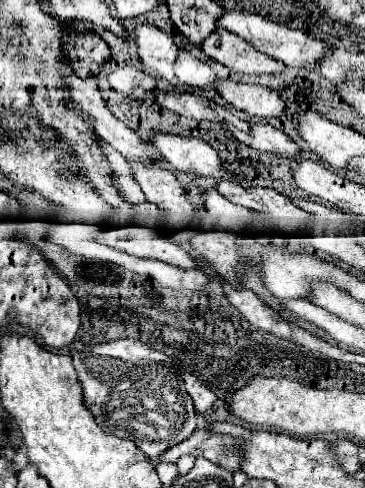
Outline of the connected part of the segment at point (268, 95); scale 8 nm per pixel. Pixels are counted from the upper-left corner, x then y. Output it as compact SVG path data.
M229 77L217 79L215 89L231 107L245 111L249 117L255 117L257 121L279 117L285 109L285 103L281 101L279 93L265 89L257 83L243 83Z

